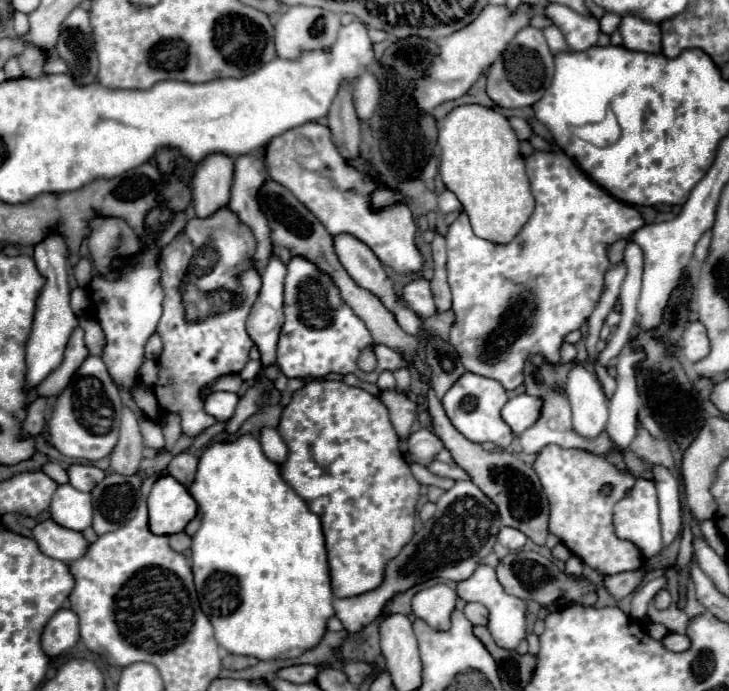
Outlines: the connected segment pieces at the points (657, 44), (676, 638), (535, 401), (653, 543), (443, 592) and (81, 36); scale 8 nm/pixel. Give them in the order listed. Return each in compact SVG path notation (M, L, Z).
M623 14L619 32L623 36L623 48L627 50L661 52L661 30L655 22L647 22L637 14Z
M667 634L661 642L671 652L683 652L689 648L689 638L685 634Z
M517 394L513 396L501 410L503 420L507 426L511 426L513 434L521 434L525 428L535 424L541 412L541 400L529 394Z
M637 478L633 490L627 492L627 496L615 504L615 514L613 514L613 522L615 522L615 530L619 534L619 538L627 538L631 540L645 558L655 556L657 552L661 552L663 542L661 542L661 524L659 524L659 504L657 504L657 490L655 484L643 478Z
M437 582L425 590L419 590L413 596L413 614L421 620L425 620L431 628L447 630L449 628L449 616L455 608L455 590L449 588L443 582Z
M83 8L71 10L71 14L63 20L61 38L57 42L57 54L67 62L75 82L79 84L95 84L97 70L95 70L95 42L91 34L91 20L89 12Z

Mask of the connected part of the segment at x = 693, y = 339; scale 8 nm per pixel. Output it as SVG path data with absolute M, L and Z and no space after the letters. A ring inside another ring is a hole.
M691 322L685 328L681 348L683 348L685 358L691 362L697 362L709 354L709 338L707 338L705 328L699 322Z

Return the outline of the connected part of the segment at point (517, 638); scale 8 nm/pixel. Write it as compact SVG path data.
M479 564L477 570L463 582L457 584L457 594L465 600L465 602L479 602L483 604L487 610L489 610L489 622L487 622L487 628L491 632L491 636L495 638L495 644L499 648L505 648L505 650L515 650L521 640L527 636L527 602L523 598L515 598L515 596L509 596L503 586L497 582L495 578L495 570L487 564Z

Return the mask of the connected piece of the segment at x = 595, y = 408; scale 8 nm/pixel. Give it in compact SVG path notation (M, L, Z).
M571 362L565 382L573 410L573 430L585 438L595 438L607 426L607 396L601 382L581 362Z

